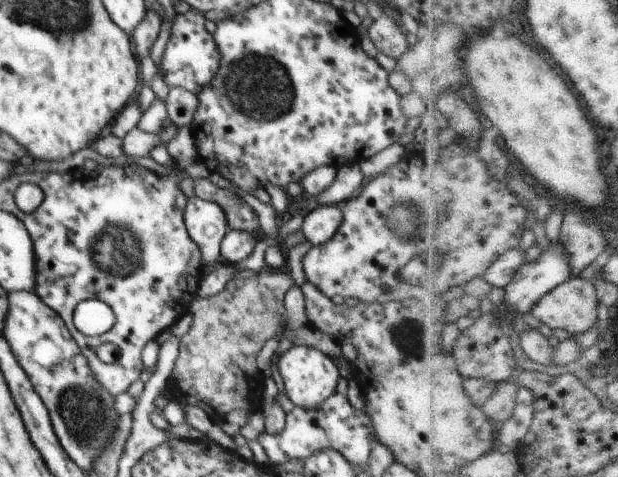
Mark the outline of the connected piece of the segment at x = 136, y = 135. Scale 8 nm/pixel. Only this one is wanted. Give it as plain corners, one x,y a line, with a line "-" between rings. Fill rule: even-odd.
173,123
167,124
161,134
151,134
151,132
147,134
147,132
139,130
137,126
123,138
123,152
128,156
148,156
155,146
169,144
173,140
175,132
177,132
177,128

